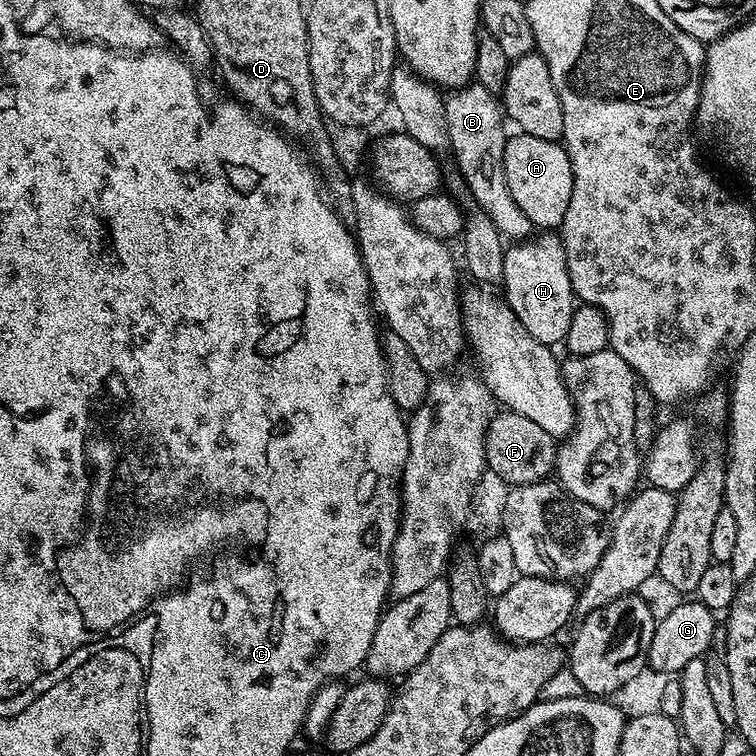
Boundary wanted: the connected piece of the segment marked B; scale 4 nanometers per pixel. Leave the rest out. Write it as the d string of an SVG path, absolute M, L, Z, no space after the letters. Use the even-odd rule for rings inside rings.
M469 82L464 87L455 89L445 99L444 105L448 127L448 148L456 155L455 171L464 179L466 186L470 186L473 205L488 215L501 237L512 242L529 239L533 235L534 226L530 218L522 214L518 202L510 198L510 190L506 187L504 169L506 120L502 115L501 101L481 84Z

